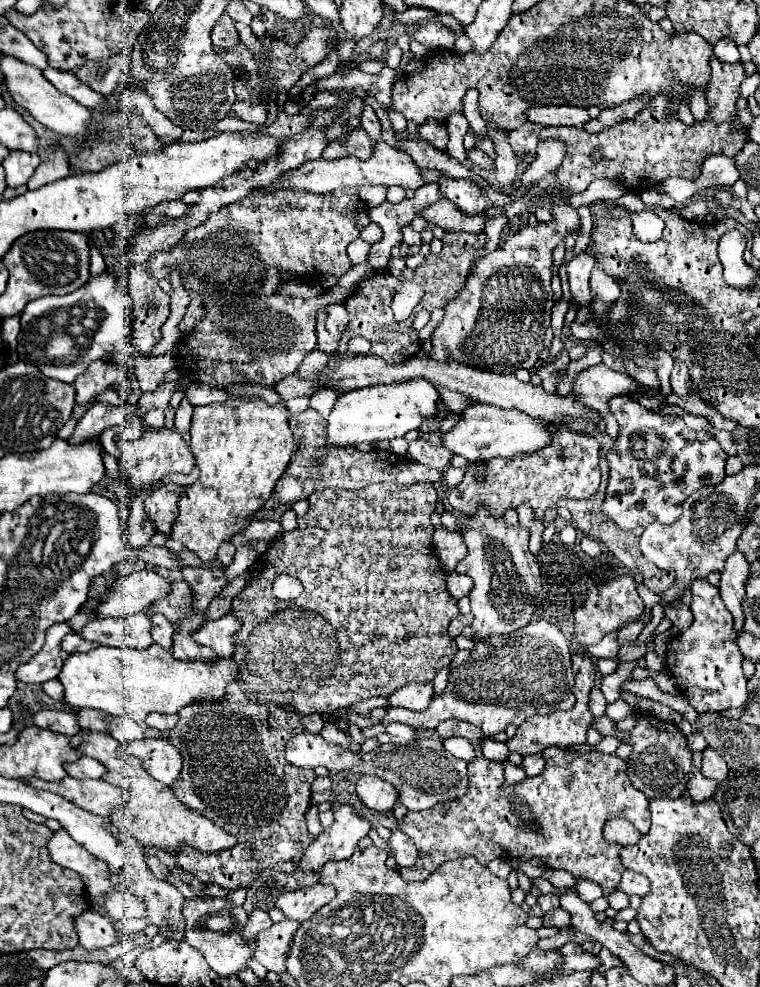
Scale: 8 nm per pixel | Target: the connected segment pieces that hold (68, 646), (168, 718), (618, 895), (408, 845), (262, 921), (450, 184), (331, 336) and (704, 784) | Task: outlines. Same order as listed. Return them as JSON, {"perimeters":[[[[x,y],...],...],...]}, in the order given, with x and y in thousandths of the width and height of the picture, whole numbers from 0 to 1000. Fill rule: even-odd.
{"perimeters":[[[[88,642],[88,644],[83,646],[80,655],[83,655],[83,659],[86,659],[88,663],[93,663],[93,661],[114,661],[114,659],[122,659],[122,657],[128,657],[130,652],[128,652],[128,650],[112,650],[112,646],[104,644],[104,642]]],[[[199,721],[191,729],[193,736],[207,738],[207,740],[225,740],[233,734],[236,725],[233,723],[209,723],[209,721]]],[[[811,902],[801,908],[800,914],[807,921],[816,923],[828,918],[828,908],[816,902]]],[[[517,841],[512,857],[517,859],[517,869],[522,871],[522,875],[528,879],[541,879],[551,867],[546,855],[528,843],[528,841]]],[[[333,922],[330,926],[328,926],[328,932],[325,932],[325,938],[322,938],[322,942],[317,944],[325,952],[333,952],[343,942],[349,942],[349,940],[354,940],[359,934],[357,934],[357,930],[354,930],[354,926],[349,924],[349,922]]],[[[580,180],[578,188],[580,188],[580,197],[588,203],[593,203],[607,215],[612,215],[612,219],[628,219],[641,213],[641,203],[625,184]]],[[[438,308],[417,318],[417,353],[428,359],[446,357],[446,344],[459,328],[459,318],[451,308]]],[[[912,762],[912,776],[909,776],[909,784],[907,784],[907,792],[904,792],[904,802],[912,811],[930,811],[938,806],[943,792],[941,790],[930,790],[922,784],[922,770],[925,770],[925,762]]]]}

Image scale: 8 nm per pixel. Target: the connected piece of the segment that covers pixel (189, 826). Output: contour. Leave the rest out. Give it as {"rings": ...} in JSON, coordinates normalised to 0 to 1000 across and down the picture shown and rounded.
{"rings":[[[114,744],[114,752],[104,758],[104,762],[136,772],[143,780],[138,790],[151,796],[159,796],[162,800],[170,802],[170,811],[159,819],[151,821],[146,831],[151,837],[162,839],[167,845],[172,845],[188,857],[209,859],[222,865],[228,865],[228,859],[236,859],[238,855],[251,855],[251,859],[259,859],[270,865],[291,863],[291,861],[309,857],[307,849],[296,841],[283,837],[278,831],[272,831],[264,825],[251,827],[251,819],[243,819],[243,815],[238,815],[238,811],[233,811],[233,806],[225,802],[225,798],[201,790],[201,786],[196,786],[196,782],[191,782],[191,778],[186,778],[186,770],[180,770],[178,766],[164,766],[162,754],[157,750],[151,750],[149,746]]]}

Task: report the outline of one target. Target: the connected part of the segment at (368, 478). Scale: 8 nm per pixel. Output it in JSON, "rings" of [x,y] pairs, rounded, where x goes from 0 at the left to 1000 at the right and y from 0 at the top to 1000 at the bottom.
{"rings":[[[401,415],[396,419],[383,421],[383,436],[386,442],[393,450],[393,456],[386,460],[380,474],[375,476],[375,480],[370,482],[370,486],[364,488],[354,511],[351,513],[383,513],[391,507],[407,505],[409,498],[417,496],[428,496],[428,494],[457,494],[457,496],[472,496],[472,494],[483,494],[486,490],[496,490],[496,488],[514,488],[522,492],[541,492],[541,490],[551,490],[551,488],[572,489],[580,486],[583,478],[563,474],[559,471],[541,468],[536,464],[528,464],[517,458],[509,456],[486,456],[486,458],[475,458],[467,452],[438,452],[433,448],[428,448],[428,424],[422,419],[417,419],[414,415]]]}

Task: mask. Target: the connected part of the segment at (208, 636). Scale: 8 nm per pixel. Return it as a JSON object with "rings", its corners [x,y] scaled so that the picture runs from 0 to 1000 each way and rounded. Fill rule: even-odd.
{"rings":[[[296,622],[288,628],[270,630],[262,638],[254,640],[254,648],[259,652],[275,655],[286,661],[286,665],[307,663],[307,644],[317,636],[317,630],[307,622]]]}

